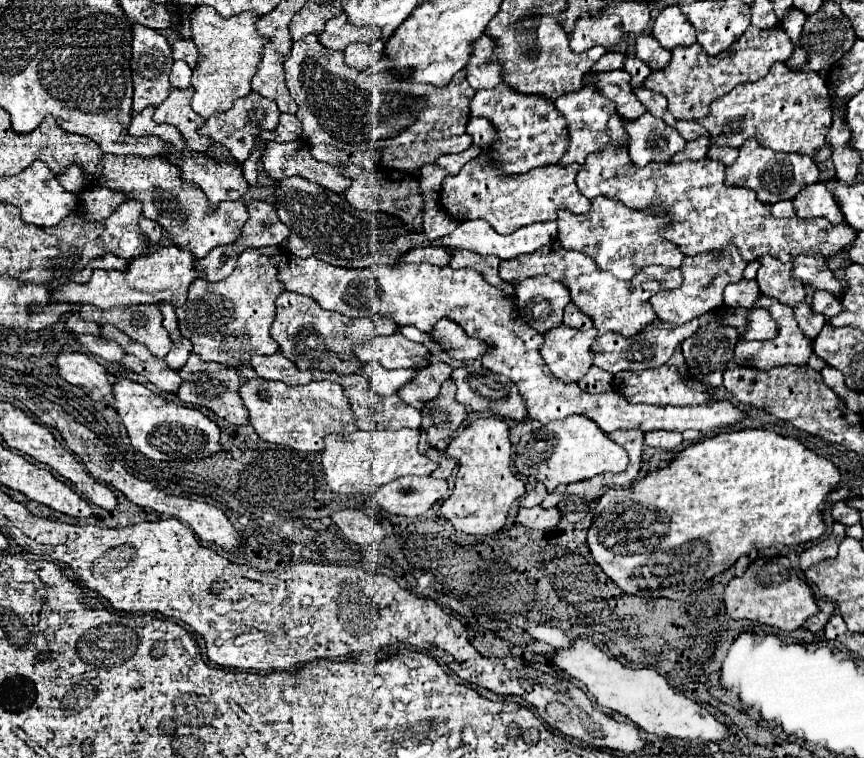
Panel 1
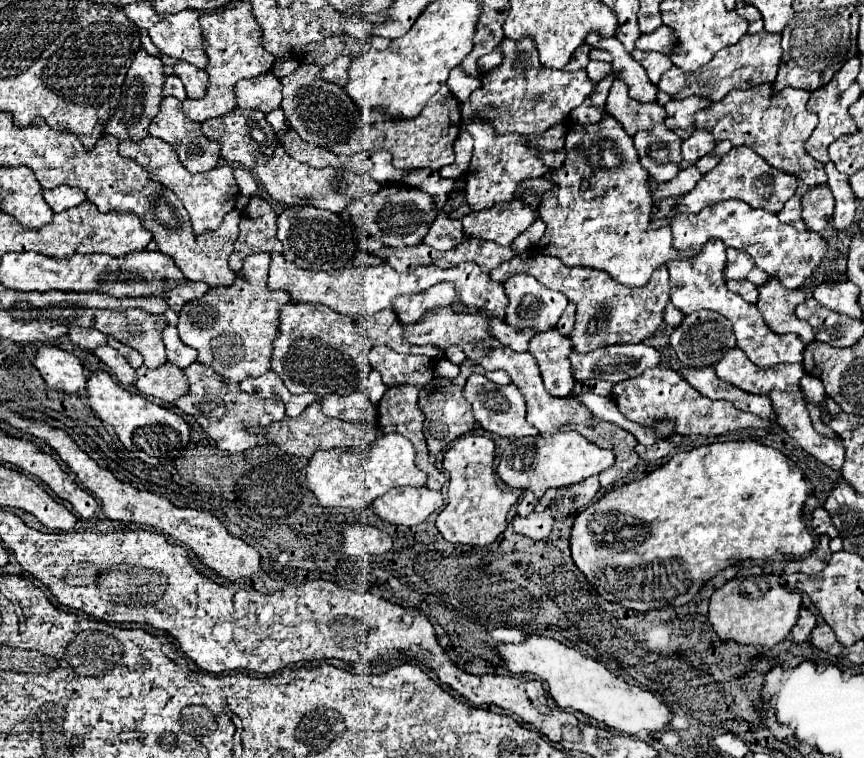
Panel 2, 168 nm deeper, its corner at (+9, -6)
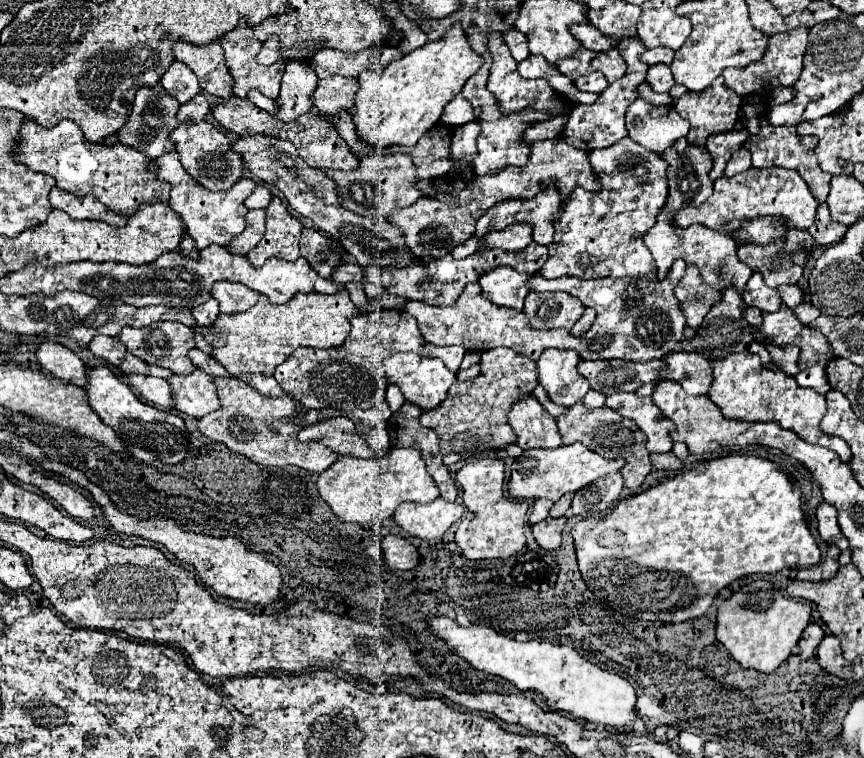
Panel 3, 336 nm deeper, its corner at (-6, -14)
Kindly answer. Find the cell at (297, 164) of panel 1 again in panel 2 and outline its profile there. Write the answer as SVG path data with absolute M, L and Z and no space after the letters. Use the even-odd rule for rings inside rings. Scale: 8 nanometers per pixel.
M283 146L277 148L275 156L257 160L253 174L265 186L269 196L283 206L293 206L293 204L315 206L315 208L331 210L331 212L337 212L337 214L343 212L357 198L363 198L367 194L377 194L381 190L381 184L375 182L367 174L357 176L357 174L347 174L345 170L339 170L339 168L313 168L309 164L297 162L291 156L287 156Z

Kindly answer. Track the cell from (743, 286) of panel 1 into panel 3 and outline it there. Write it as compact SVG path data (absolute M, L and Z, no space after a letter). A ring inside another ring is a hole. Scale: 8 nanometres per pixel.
M752 274L746 284L746 290L742 294L742 300L748 306L756 306L762 312L776 312L782 306L780 294L774 288L768 288L760 274Z

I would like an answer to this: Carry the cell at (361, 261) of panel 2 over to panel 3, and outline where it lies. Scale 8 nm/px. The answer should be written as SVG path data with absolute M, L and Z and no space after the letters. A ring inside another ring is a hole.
M342 264L336 268L336 272L332 274L332 278L336 278L340 284L346 284L346 282L362 282L362 286L366 288L368 278L364 276L364 268L358 266L358 264Z

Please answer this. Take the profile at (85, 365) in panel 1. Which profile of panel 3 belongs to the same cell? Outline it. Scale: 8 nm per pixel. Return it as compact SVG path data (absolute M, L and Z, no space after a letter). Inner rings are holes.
M42 342L36 354L40 366L62 382L76 384L80 388L88 384L88 368L70 348L58 342Z

